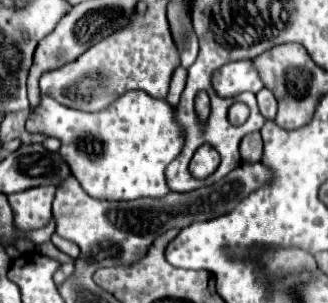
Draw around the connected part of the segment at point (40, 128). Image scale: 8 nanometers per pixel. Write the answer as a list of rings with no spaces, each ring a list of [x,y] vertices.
[[[131,90],[117,98],[109,108],[89,114],[71,110],[41,92],[39,106],[31,108],[25,122],[31,134],[43,134],[61,142],[59,154],[91,198],[137,200],[159,198],[169,192],[165,168],[183,148],[183,132],[175,122],[167,100],[153,98],[141,90]]]

